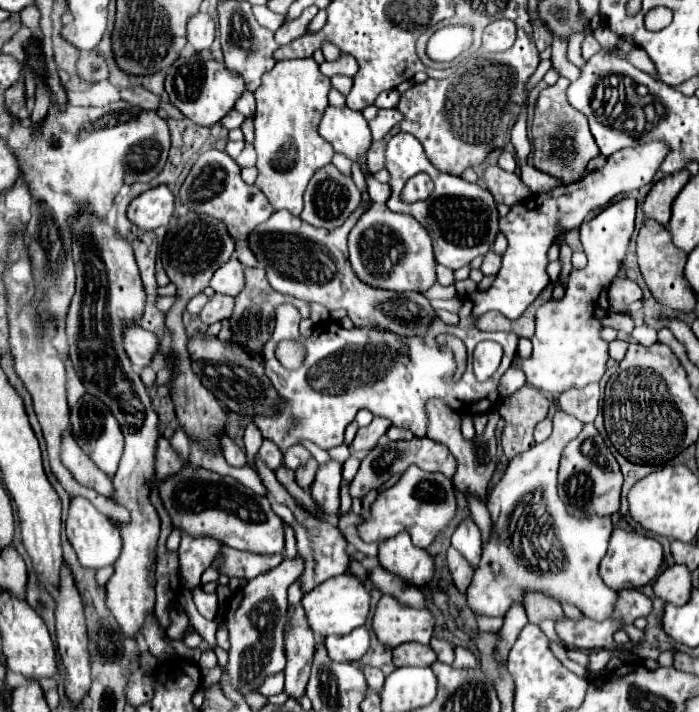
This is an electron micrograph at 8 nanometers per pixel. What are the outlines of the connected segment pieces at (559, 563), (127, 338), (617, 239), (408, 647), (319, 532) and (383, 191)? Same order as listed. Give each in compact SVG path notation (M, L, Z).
M562 410L556 412L550 438L516 456L490 492L488 510L494 520L494 536L490 536L490 544L482 546L482 564L466 590L468 608L476 618L502 618L514 596L522 600L524 590L542 590L560 602L574 604L594 620L610 616L616 592L600 578L598 564L608 548L612 520L610 516L576 518L566 512L556 492L560 454L580 430L580 420Z
M134 322L128 324L128 326L124 326L124 338L122 338L122 342L124 342L126 356L130 358L130 362L136 368L148 366L148 362L158 352L158 338L152 332L146 332L144 328L140 328Z
M626 196L608 204L596 218L580 226L580 240L588 256L588 266L570 274L562 300L550 300L536 312L536 334L532 338L534 352L530 360L516 360L524 370L528 384L540 386L540 390L548 394L560 394L570 388L586 386L588 382L598 382L604 376L608 344L600 338L600 320L608 314L608 288L626 256L634 232L634 218L636 198Z
M408 642L392 650L394 666L432 666L436 662L436 652L430 646Z
M256 456L256 472L266 488L266 498L272 506L272 510L288 524L294 528L294 534L296 534L296 542L298 542L298 556L304 560L304 572L300 574L300 588L302 588L302 594L308 594L314 586L322 584L324 580L332 578L332 576L338 576L338 574L344 574L348 572L348 564L350 564L350 558L346 556L346 540L344 536L340 534L338 528L330 526L328 522L324 520L314 520L314 516L306 516L306 512L302 512L302 508L298 508L294 504L294 500L290 500L290 494L282 488L282 484L276 480L274 476L274 470L270 470L266 466L266 462Z
M368 176L368 194L370 194L372 202L386 204L386 200L390 198L390 186L388 184L380 184L372 176Z

